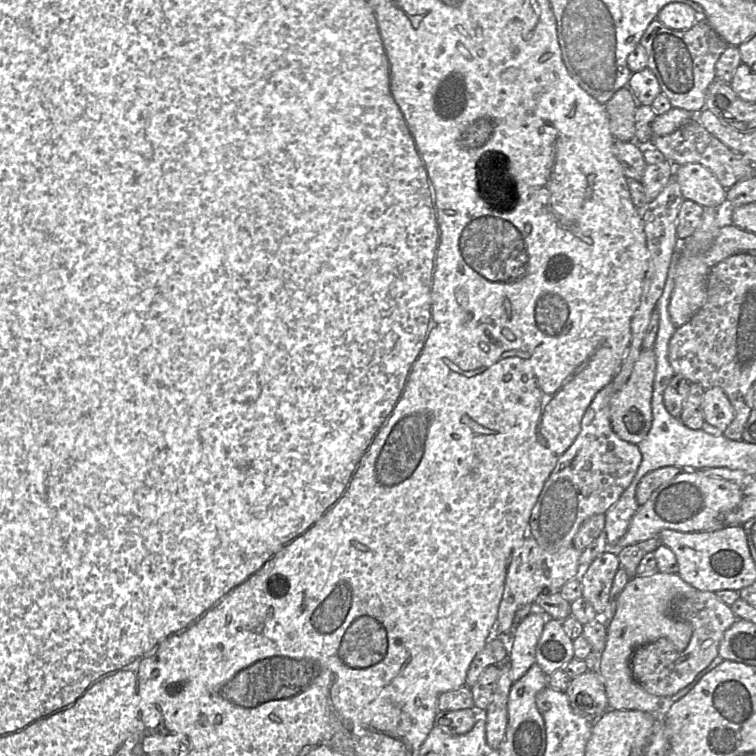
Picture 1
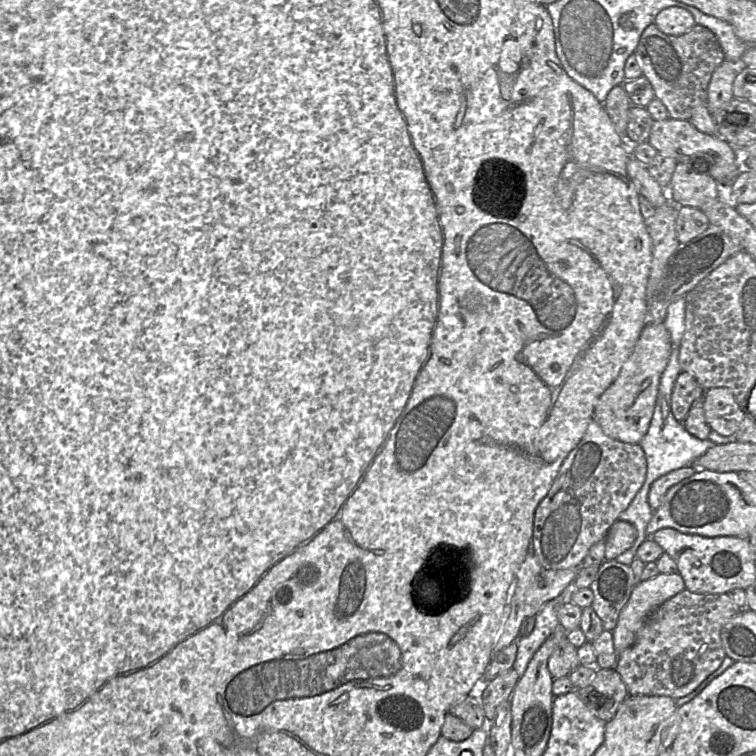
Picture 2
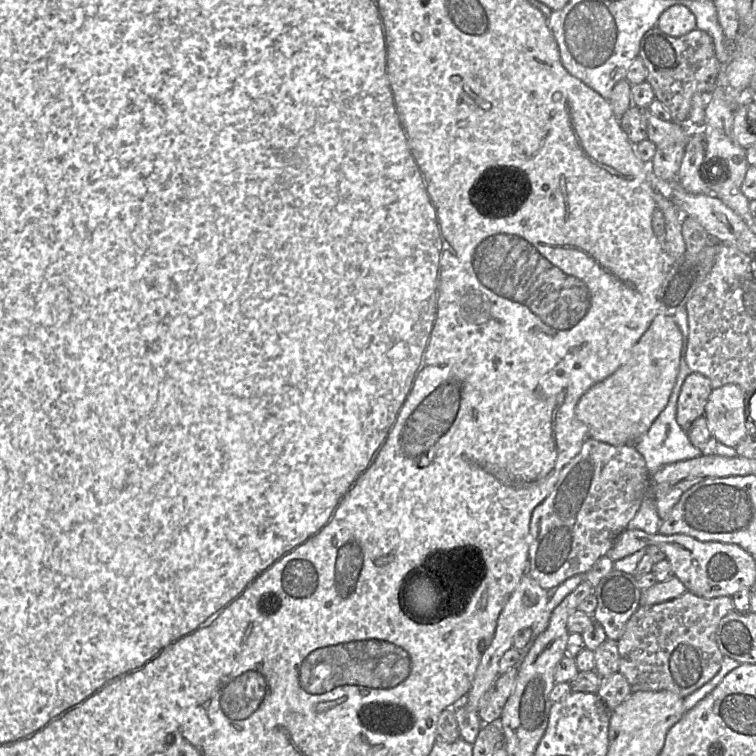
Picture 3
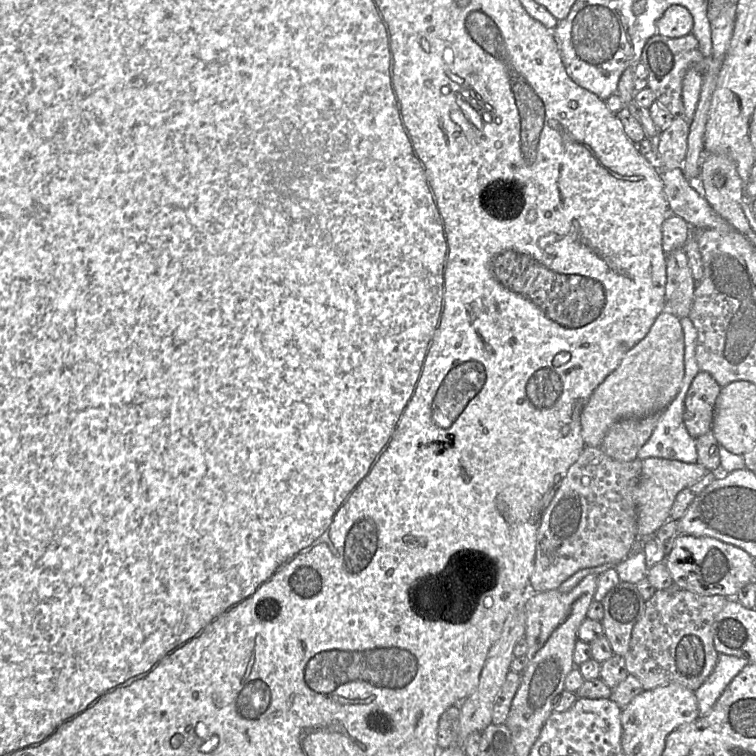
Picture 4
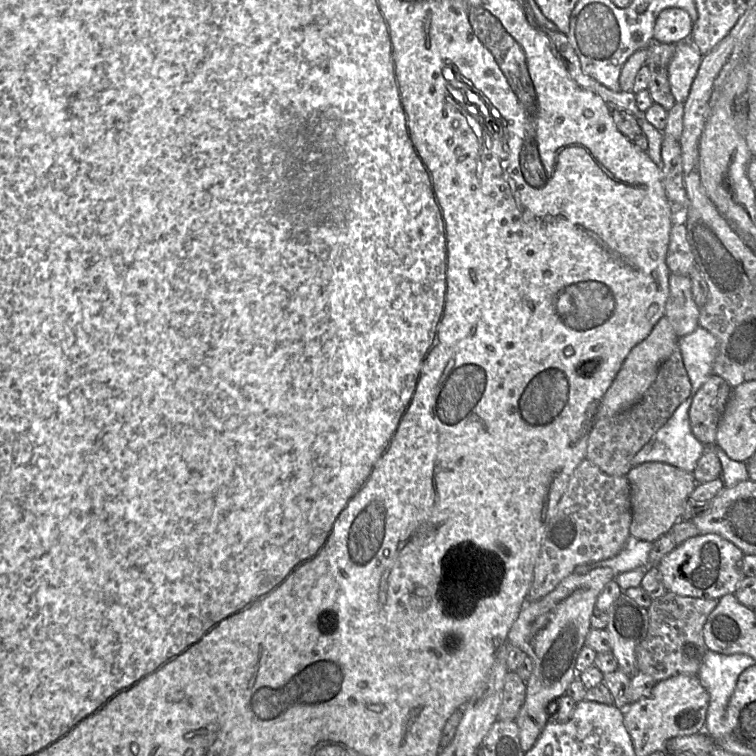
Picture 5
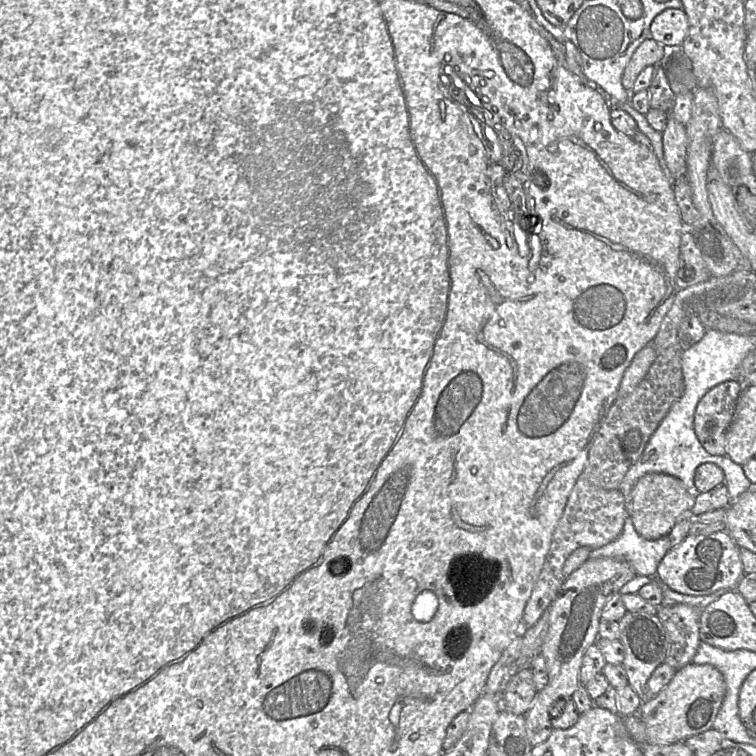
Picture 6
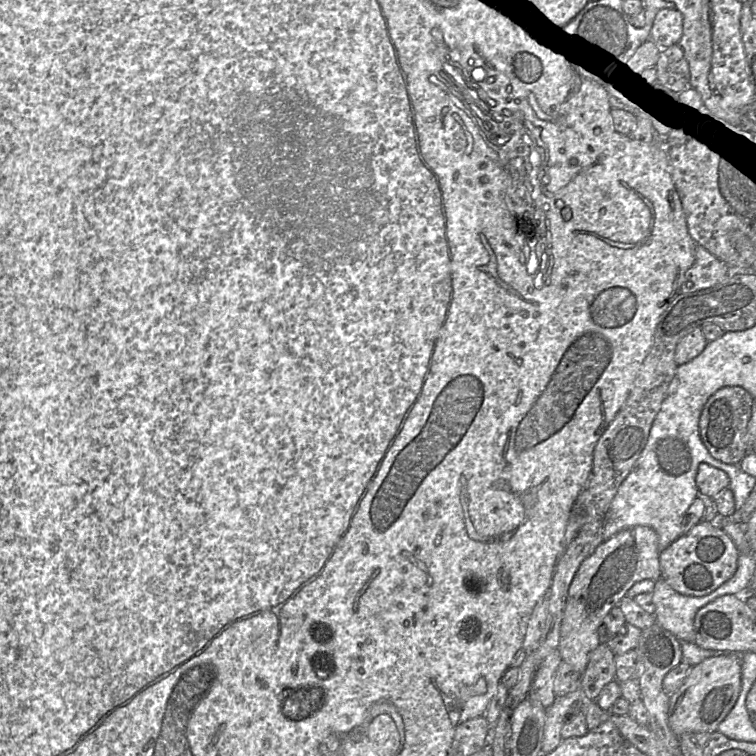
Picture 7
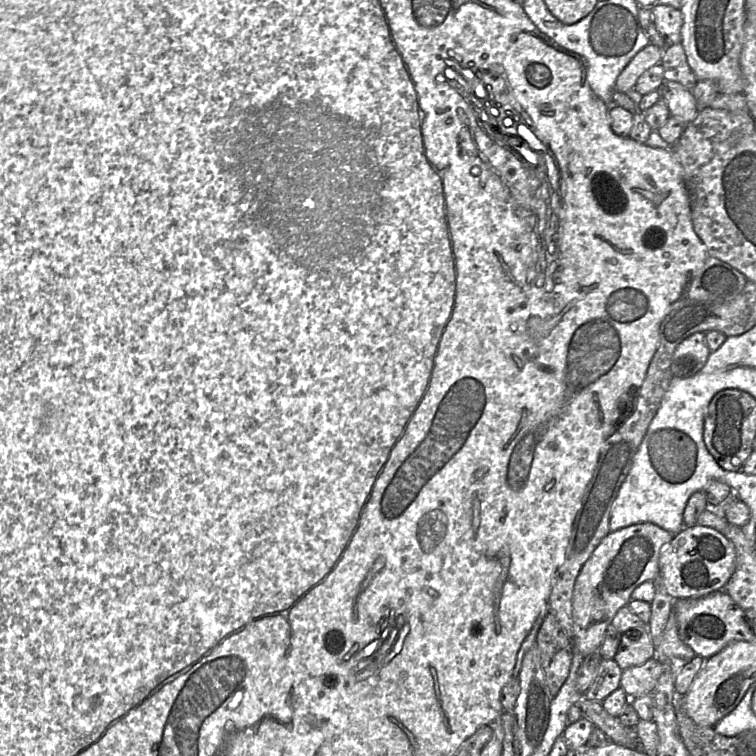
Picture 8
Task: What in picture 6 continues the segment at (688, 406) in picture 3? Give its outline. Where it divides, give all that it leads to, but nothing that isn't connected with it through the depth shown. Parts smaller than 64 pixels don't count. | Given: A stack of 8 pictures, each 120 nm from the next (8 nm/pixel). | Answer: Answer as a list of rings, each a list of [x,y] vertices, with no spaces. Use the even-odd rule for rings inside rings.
[[[727,380],[710,389],[696,407],[694,430],[703,448],[711,455],[726,455],[725,435],[742,389],[738,380]]]

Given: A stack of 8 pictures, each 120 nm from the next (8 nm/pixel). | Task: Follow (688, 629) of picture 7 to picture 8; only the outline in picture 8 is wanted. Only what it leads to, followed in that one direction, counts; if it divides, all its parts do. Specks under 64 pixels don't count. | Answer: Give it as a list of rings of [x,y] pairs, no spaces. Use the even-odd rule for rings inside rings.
[[[672,610],[653,658],[663,665],[668,665],[666,658],[671,658],[672,663],[675,664],[676,657],[690,662],[695,656],[695,652],[679,636],[675,612]]]

